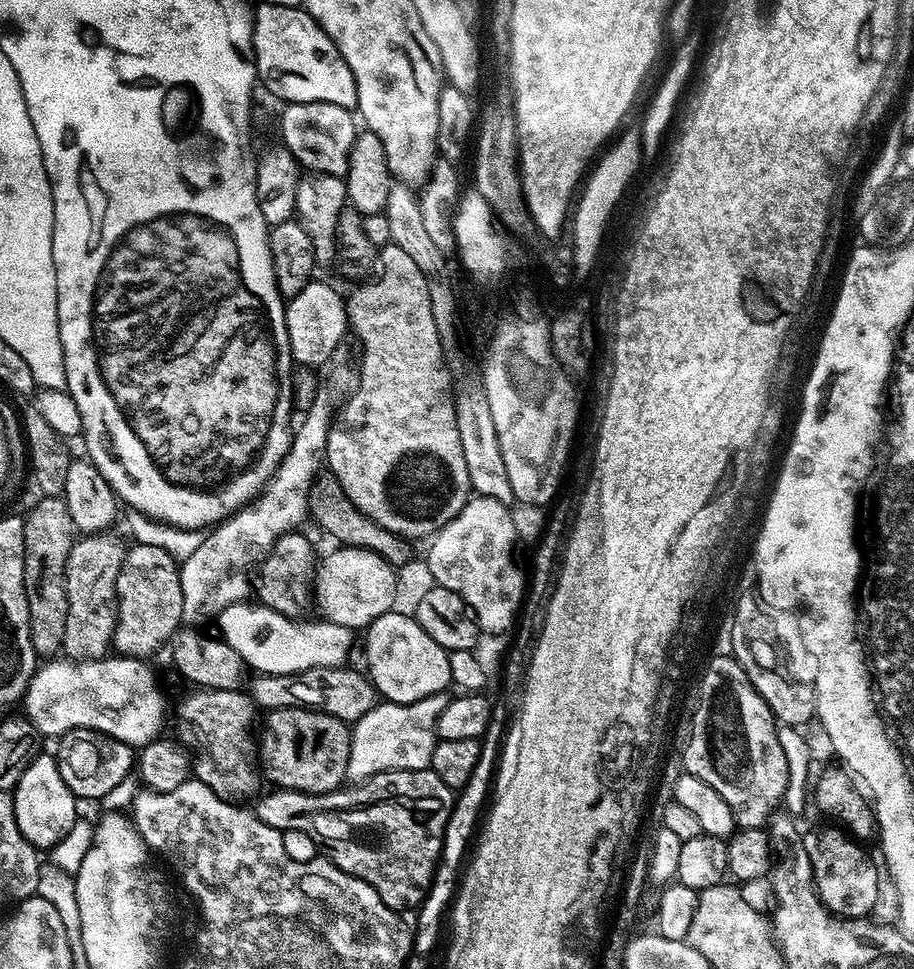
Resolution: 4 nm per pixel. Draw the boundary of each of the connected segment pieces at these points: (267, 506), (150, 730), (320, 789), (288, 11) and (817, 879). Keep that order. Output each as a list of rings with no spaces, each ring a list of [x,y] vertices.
[[[348,342],[334,346],[334,354],[318,366],[320,381],[316,384],[316,397],[304,421],[295,425],[292,445],[267,488],[255,502],[215,525],[207,533],[209,536],[199,541],[193,553],[179,565],[185,625],[202,626],[198,624],[206,623],[211,616],[212,619],[219,617],[226,606],[245,603],[250,596],[250,580],[244,577],[244,571],[255,569],[261,560],[268,557],[278,538],[297,531],[300,523],[309,519],[309,492],[321,475],[326,460],[328,432],[334,427],[334,410],[343,406],[358,390],[360,369],[357,364],[357,353],[352,353]]]
[[[119,654],[80,663],[67,658],[52,658],[41,663],[24,693],[22,707],[23,715],[44,738],[65,736],[71,728],[94,728],[124,744],[143,746],[161,735],[160,727],[164,724],[164,692],[156,685],[151,666],[143,659]]]
[[[301,707],[273,708],[267,716],[264,733],[261,731],[258,736],[258,763],[277,789],[321,796],[343,785],[351,740],[351,729],[345,721]]]
[[[257,3],[252,21],[252,51],[259,83],[265,84],[280,102],[326,102],[349,110],[356,108],[358,90],[350,66],[346,66],[336,43],[303,7]]]
[[[836,826],[816,828],[803,833],[806,854],[810,858],[812,877],[820,901],[836,916],[864,918],[871,913],[878,898],[877,861],[863,852],[861,845],[847,832]]]

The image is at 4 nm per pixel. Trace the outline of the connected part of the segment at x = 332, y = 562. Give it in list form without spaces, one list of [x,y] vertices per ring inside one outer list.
[[[343,546],[333,547],[333,552],[324,555],[319,559],[316,567],[316,574],[313,577],[314,598],[318,608],[321,608],[321,615],[334,623],[341,624],[353,630],[367,629],[369,624],[374,622],[382,614],[393,611],[396,604],[396,576],[397,569],[393,568],[382,559],[377,553],[368,549],[349,548]]]

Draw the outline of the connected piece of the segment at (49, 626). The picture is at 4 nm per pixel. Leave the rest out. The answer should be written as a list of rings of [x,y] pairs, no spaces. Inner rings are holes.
[[[41,495],[40,501],[24,516],[24,589],[30,610],[30,638],[37,657],[52,658],[61,651],[63,634],[66,633],[66,586],[64,571],[66,562],[77,535],[76,527],[70,518],[70,506],[66,506],[63,496]]]

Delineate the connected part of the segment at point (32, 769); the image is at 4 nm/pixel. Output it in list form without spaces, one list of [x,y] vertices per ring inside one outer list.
[[[38,754],[33,758],[12,792],[14,818],[18,822],[18,830],[37,850],[53,849],[60,839],[70,833],[70,828],[78,819],[78,798],[70,790],[70,786],[62,782],[55,755],[44,755]]]

